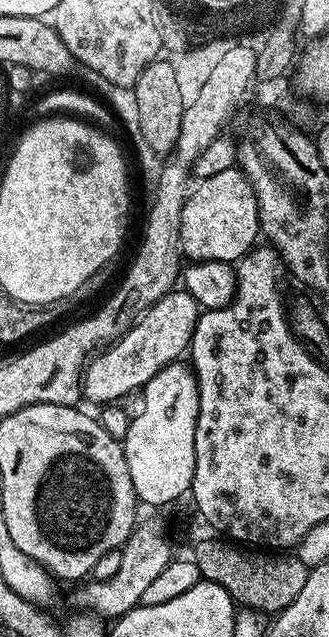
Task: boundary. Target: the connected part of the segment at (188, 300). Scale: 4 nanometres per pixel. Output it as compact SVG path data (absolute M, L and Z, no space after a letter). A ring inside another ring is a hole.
M175 288L137 318L129 330L111 345L105 345L85 365L82 394L99 404L116 404L135 392L143 391L146 383L171 362L183 359L191 347L196 321L202 308L183 288ZM184 354L184 355L183 355ZM97 357L97 358L96 358ZM96 358L96 359L94 359Z

